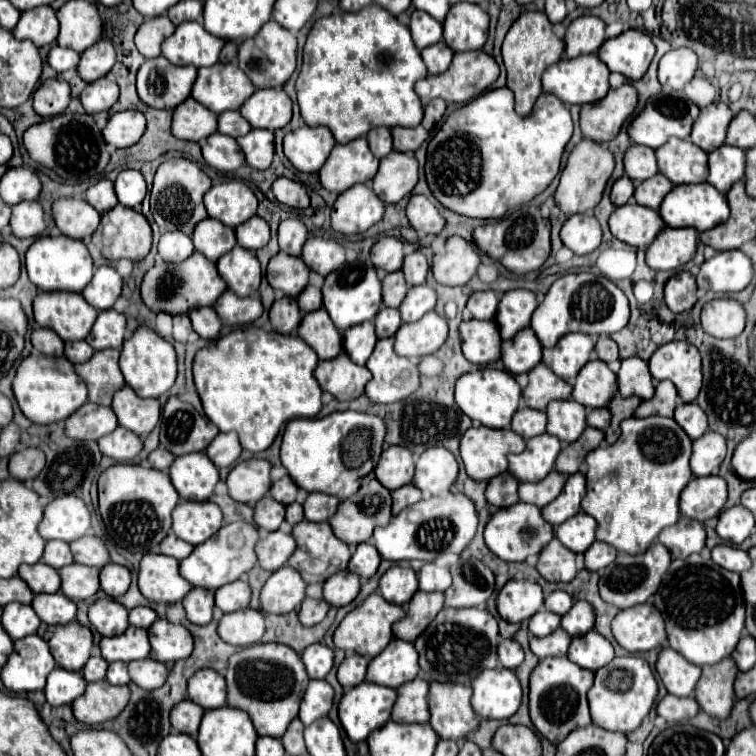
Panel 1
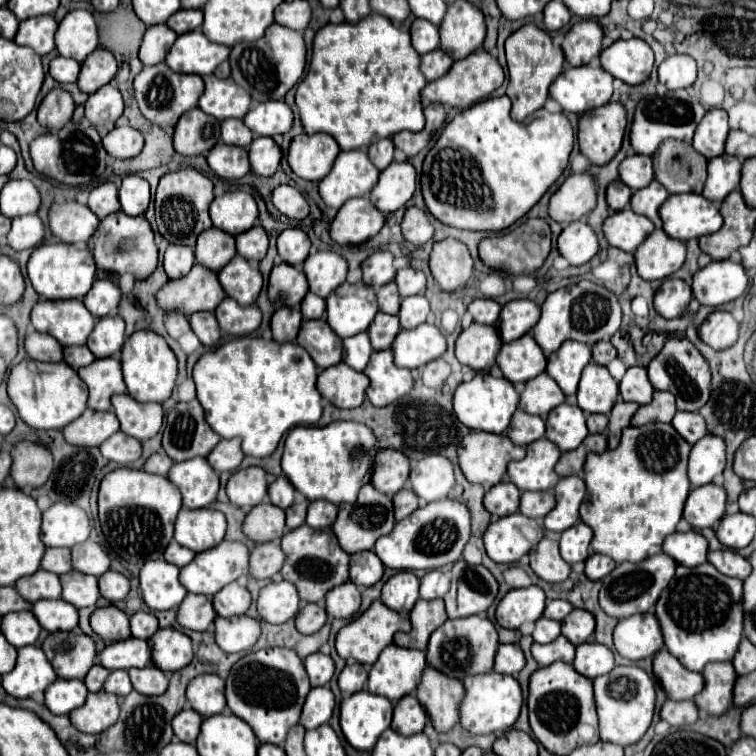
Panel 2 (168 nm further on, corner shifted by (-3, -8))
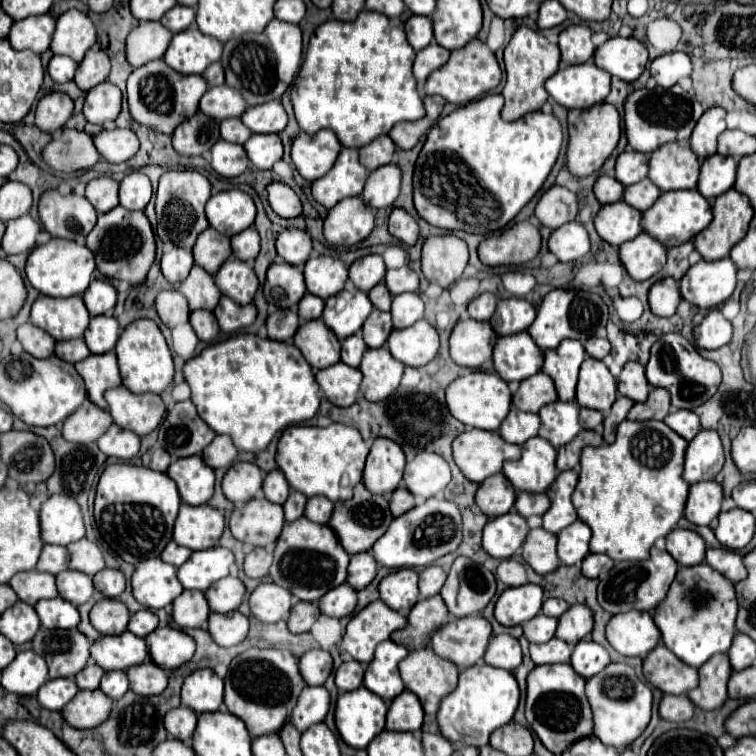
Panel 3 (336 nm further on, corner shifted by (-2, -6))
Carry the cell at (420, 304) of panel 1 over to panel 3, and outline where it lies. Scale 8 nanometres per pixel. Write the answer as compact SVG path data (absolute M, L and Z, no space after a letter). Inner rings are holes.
M401 293L393 297L391 305L393 329L407 329L423 317L423 301L419 293Z

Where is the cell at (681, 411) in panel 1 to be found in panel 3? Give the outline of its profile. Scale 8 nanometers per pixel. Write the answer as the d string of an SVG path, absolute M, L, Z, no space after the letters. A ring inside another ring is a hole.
M673 411L663 419L675 433L679 433L685 441L691 441L699 431L701 431L701 423L699 417L693 411Z

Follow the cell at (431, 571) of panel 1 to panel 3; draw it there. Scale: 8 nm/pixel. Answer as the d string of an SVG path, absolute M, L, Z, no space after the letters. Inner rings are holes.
M431 565L427 567L421 575L419 575L419 591L421 597L433 597L441 591L443 583L445 583L447 573L439 567L439 565Z

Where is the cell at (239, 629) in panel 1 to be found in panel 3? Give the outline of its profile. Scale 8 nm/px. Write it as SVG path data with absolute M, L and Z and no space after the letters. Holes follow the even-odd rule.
M231 611L225 615L211 613L207 631L219 647L233 647L233 645L239 645L247 637L249 619L241 615L239 611Z

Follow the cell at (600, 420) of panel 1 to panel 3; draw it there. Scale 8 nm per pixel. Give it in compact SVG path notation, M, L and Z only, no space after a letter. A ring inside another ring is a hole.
M581 409L579 423L583 429L599 429L599 425L603 423L603 413L593 411L593 409Z

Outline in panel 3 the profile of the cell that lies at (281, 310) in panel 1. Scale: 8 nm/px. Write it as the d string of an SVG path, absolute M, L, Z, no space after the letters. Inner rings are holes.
M277 309L267 317L269 339L275 341L291 341L299 327L299 317L293 309Z

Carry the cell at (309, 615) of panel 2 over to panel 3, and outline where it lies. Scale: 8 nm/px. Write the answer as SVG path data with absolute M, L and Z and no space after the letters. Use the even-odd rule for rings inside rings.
M295 603L291 607L289 619L287 619L287 627L291 633L307 633L311 629L311 625L317 621L319 617L319 609L315 603Z

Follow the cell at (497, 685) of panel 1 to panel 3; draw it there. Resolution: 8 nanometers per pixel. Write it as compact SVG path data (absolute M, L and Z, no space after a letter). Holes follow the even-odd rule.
M473 665L459 673L457 687L441 699L437 711L439 733L451 743L475 745L475 739L487 739L495 729L507 725L519 705L519 687L511 671L491 665Z

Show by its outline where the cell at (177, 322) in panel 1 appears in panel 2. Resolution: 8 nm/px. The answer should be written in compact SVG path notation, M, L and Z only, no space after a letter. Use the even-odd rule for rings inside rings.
M168 313L166 331L168 331L170 337L180 339L180 335L184 335L184 333L190 331L190 321L188 321L188 317L184 317L182 313Z

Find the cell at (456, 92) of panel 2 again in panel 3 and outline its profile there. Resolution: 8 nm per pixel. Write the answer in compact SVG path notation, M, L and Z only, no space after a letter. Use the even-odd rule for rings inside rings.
M473 39L467 43L467 47L453 51L449 61L439 69L433 71L433 75L425 83L425 93L427 95L441 95L445 101L455 103L455 105L465 105L469 101L475 101L483 97L487 91L495 89L501 83L501 67L495 59L495 53L479 39Z

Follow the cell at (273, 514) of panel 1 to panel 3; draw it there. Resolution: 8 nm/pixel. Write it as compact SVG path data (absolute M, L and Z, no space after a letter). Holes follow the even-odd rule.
M261 497L247 501L239 509L233 509L229 529L241 543L267 547L277 541L283 523L283 507Z

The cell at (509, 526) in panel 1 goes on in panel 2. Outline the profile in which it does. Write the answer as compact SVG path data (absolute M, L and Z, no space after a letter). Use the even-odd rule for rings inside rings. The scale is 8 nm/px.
M512 513L490 523L484 533L486 553L496 563L518 563L542 539L544 529L538 521L522 513Z

